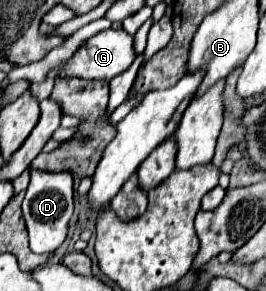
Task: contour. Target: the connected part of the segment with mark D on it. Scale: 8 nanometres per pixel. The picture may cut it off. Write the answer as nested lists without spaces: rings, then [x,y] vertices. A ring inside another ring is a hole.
[[[33,170],[31,172],[31,182],[23,200],[23,218],[27,222],[29,230],[29,248],[35,254],[51,254],[55,252],[63,240],[67,238],[69,232],[69,220],[73,216],[73,174],[71,172],[41,172]]]

